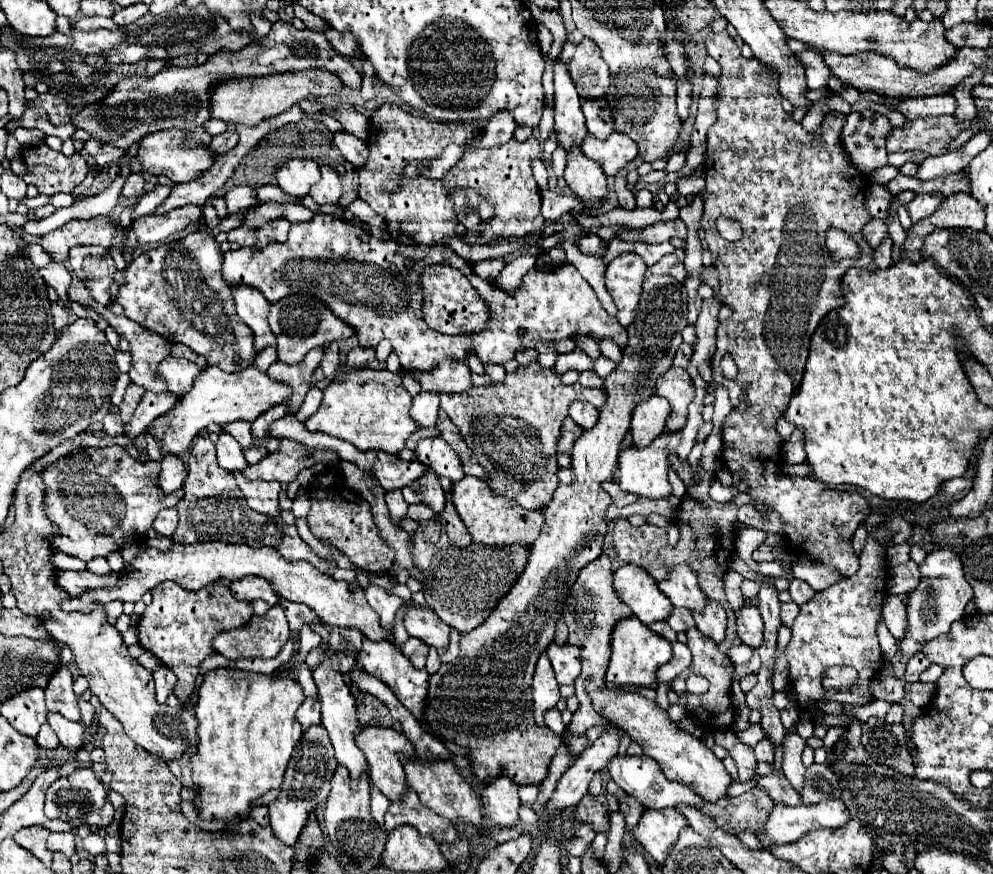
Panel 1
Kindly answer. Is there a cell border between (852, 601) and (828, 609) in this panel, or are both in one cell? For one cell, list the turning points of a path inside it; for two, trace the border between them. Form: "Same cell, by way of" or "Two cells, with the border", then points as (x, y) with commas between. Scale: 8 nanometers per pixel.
Same cell, by way of (840, 608)

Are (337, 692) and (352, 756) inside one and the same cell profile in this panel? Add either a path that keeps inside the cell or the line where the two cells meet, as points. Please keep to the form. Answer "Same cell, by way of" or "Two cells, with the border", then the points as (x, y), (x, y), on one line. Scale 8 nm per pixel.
Same cell, by way of (343, 724)

